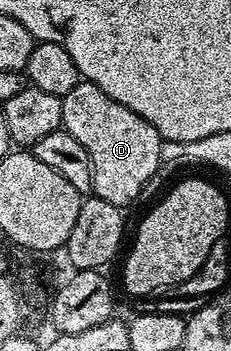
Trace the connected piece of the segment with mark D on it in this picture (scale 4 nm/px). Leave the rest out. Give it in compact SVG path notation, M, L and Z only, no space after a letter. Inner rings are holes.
M81 79L74 87L74 91L70 91L63 97L61 119L64 130L70 135L74 135L74 139L78 139L78 143L82 143L82 147L86 147L86 155L90 155L92 164L92 193L106 199L106 203L127 207L143 191L144 184L156 172L161 172L159 145L162 138L160 133L154 131L154 127L150 127L150 123L146 123L146 119L142 119L137 113L130 111L130 107L110 99L110 95L106 95L92 82Z

